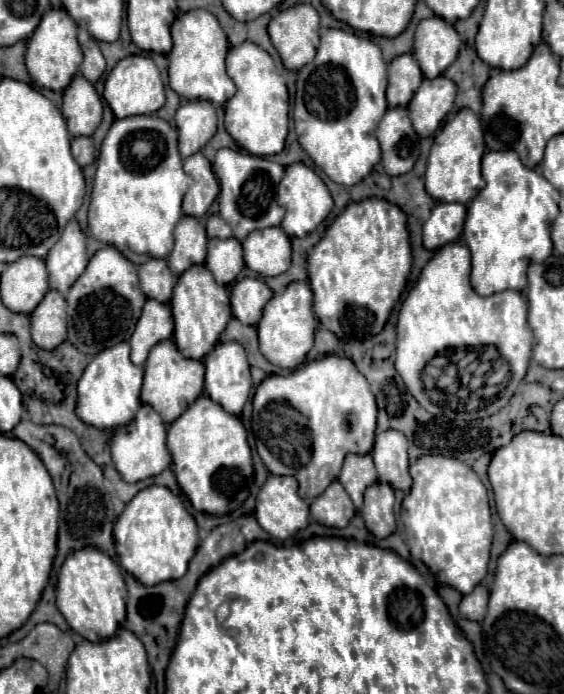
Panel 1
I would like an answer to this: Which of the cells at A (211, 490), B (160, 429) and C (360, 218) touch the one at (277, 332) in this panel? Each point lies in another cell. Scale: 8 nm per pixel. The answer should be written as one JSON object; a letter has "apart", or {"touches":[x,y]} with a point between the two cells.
{"A":"apart","B":"apart","C":{"touches":[312,303]}}

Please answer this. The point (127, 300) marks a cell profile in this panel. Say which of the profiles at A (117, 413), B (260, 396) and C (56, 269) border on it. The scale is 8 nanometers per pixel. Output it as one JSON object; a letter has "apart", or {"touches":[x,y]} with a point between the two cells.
{"A":{"touches":[108,348]},"B":"apart","C":{"touches":[79,275]}}

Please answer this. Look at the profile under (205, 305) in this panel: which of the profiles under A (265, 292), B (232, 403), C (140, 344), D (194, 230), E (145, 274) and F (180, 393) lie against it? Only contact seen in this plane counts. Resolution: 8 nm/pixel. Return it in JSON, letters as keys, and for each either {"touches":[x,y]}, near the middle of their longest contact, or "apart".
{"A":{"touches":[229,302]},"B":{"touches":[211,350]},"C":{"touches":[172,319]},"D":{"touches":[190,267]},"E":{"touches":[173,289]},"F":{"touches":[182,354]}}

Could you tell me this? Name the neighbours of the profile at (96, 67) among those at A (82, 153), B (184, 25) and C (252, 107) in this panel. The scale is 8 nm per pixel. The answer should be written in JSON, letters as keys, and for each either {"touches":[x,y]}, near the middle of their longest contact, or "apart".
{"A":"apart","B":"apart","C":"apart"}

